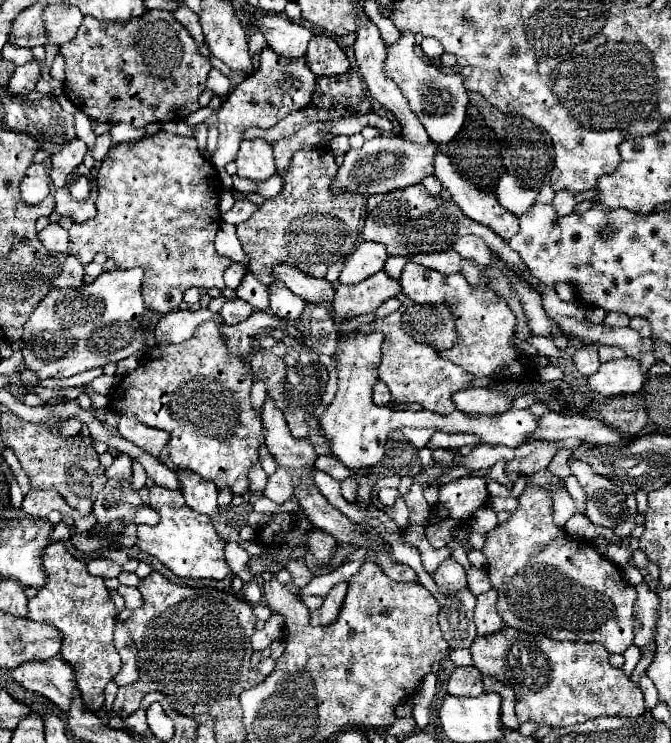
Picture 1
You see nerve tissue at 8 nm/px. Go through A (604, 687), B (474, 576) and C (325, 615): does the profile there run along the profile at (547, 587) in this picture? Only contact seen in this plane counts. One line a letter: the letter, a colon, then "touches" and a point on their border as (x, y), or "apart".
A: touches (559, 639)
B: touches (489, 578)
C: apart

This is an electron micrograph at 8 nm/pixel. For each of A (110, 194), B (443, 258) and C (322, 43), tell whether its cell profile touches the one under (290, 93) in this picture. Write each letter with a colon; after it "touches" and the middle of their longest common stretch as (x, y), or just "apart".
A: touches (213, 165)
B: apart
C: touches (309, 67)

